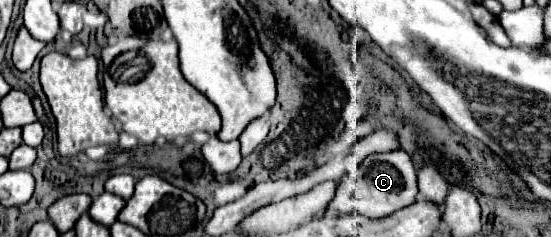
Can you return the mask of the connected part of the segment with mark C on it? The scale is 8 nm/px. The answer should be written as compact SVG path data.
M404 150L396 152L384 152L384 154L372 154L362 164L362 174L358 180L340 180L340 188L336 190L334 200L330 202L328 210L336 210L340 216L362 212L370 218L388 216L400 208L406 208L408 204L414 204L418 194L416 184L416 168L412 164L412 158Z

